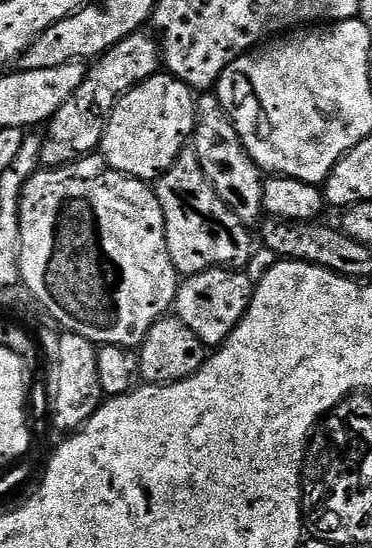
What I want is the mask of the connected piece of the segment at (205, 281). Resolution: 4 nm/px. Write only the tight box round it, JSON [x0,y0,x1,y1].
[176,266,255,346]

